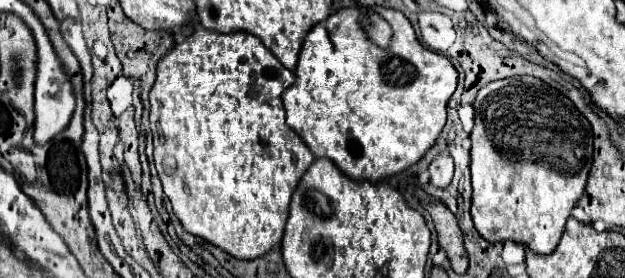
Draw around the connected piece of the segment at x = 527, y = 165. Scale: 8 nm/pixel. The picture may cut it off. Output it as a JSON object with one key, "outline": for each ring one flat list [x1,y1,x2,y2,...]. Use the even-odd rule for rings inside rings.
{"outline":[[509,77,487,83,479,89,475,107,475,127,471,131,471,217,475,229,489,243,515,241,529,245,533,253,555,251,571,209,585,191,593,157,593,133,589,121,557,89,537,77]]}

